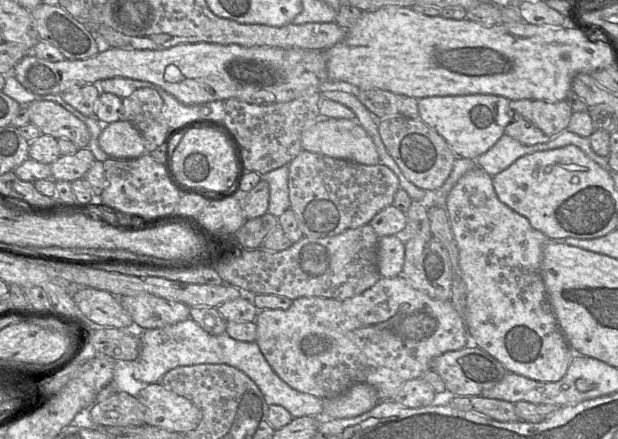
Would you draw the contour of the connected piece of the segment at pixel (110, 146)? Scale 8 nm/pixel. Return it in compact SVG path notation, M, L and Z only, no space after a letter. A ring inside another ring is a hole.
M124 119L108 124L98 138L98 145L114 159L134 159L146 152L138 129Z

